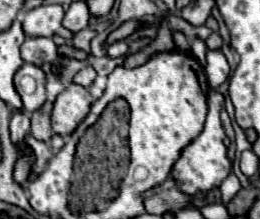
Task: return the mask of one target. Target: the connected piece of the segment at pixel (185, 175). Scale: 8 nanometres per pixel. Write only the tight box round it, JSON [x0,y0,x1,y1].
[171,90,233,196]

